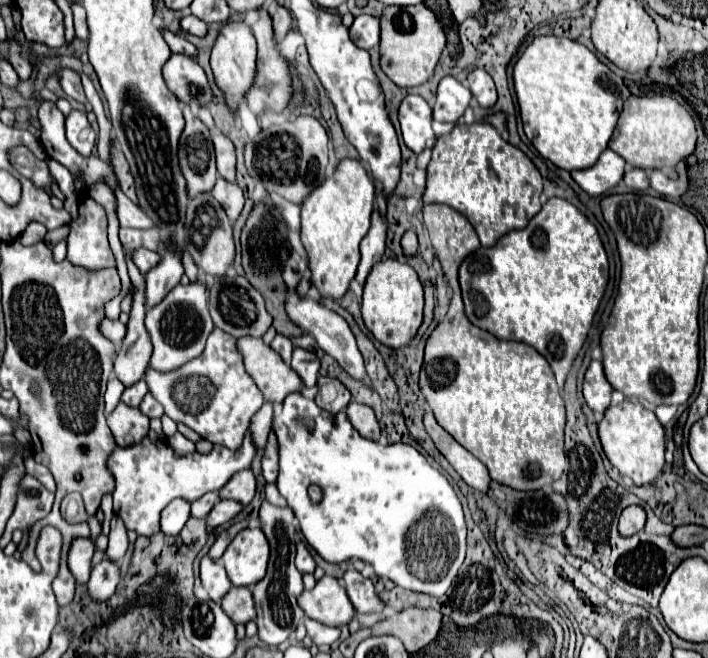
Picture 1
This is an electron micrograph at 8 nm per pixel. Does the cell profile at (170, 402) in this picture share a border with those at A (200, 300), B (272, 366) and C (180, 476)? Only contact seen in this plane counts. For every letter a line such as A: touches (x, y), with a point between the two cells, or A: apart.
A: touches (184, 362)
B: touches (247, 371)
C: touches (228, 447)

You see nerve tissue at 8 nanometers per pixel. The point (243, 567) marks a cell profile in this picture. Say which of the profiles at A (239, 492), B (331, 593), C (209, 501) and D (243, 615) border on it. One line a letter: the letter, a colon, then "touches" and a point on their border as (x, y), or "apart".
A: apart
B: apart
C: apart
D: touches (242, 586)

